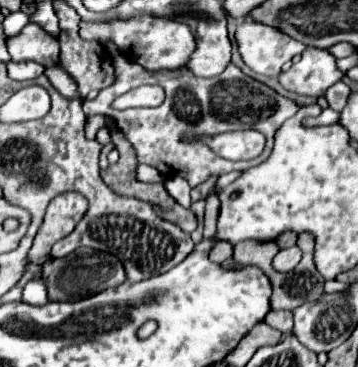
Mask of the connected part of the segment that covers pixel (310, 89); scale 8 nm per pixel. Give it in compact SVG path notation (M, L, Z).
M306 48L300 62L280 74L280 84L300 96L324 96L326 88L342 80L342 72L336 66L336 58L328 50Z

